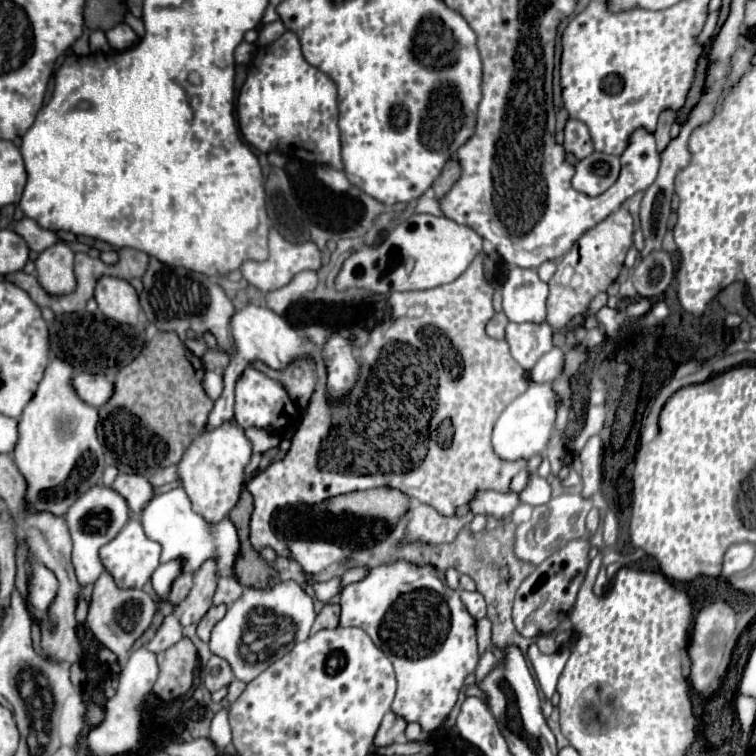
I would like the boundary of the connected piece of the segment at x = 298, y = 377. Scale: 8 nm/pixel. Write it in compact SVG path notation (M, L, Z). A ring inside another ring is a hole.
M254 361L250 363L250 367L266 373L270 379L276 379L284 385L286 393L290 395L290 399L304 409L308 405L310 393L314 391L314 383L316 383L316 369L314 369L314 361L294 361L286 371L274 371L270 367L266 367L262 361Z

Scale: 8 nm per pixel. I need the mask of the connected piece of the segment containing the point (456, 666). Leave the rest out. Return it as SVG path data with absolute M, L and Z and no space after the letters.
M398 559L374 567L366 579L346 585L340 593L340 607L340 625L364 629L374 645L386 651L388 659L392 661L398 681L392 711L408 723L420 723L424 733L434 733L454 709L464 687L464 679L474 673L478 665L476 621L466 611L458 591L448 589L446 583L442 587L442 577L438 577L438 569L434 565L414 565L410 561Z

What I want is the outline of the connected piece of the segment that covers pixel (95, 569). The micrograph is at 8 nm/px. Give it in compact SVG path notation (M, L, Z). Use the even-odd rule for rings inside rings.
M94 487L94 489L86 491L74 503L74 509L70 509L70 513L66 513L68 529L72 535L72 543L74 543L72 565L74 565L74 571L76 571L76 577L78 577L78 583L82 589L86 585L92 585L104 571L104 567L98 559L98 549L116 537L116 533L126 525L128 517L130 517L130 509L128 509L126 501L118 493L114 493L114 489L110 489L110 487Z

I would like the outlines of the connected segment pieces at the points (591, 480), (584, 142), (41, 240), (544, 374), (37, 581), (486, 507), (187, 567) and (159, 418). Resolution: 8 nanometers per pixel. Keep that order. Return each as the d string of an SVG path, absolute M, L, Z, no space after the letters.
M586 447L582 453L582 497L592 497L600 491L602 481L602 467L600 467L600 455L592 453L590 447Z
M568 119L566 127L564 127L564 149L574 153L578 159L588 157L594 147L590 143L590 135L588 135L588 127L576 119Z
M24 217L20 221L14 223L14 231L28 243L28 247L32 251L42 251L42 249L48 249L50 245L54 245L54 241L58 241L56 233L54 231L48 231L48 229L42 229L38 223L34 223L32 219Z
M554 347L546 355L540 357L540 361L530 371L530 377L534 383L550 383L554 381L564 367L564 353L560 347Z
M34 561L34 577L32 577L28 591L30 591L30 599L32 599L34 607L38 611L46 613L58 593L58 581L56 581L54 573L50 573L50 569L46 569L42 563Z
M476 491L472 497L470 511L472 513L484 513L484 515L494 515L498 519L508 517L514 507L518 505L518 493L498 493L498 491Z
M182 487L154 497L142 511L142 525L146 537L162 545L160 561L166 563L170 559L184 559L184 571L188 573L194 573L208 557L218 557L218 571L222 573L224 567L234 565L240 551L240 541L232 521L226 517L220 525L210 527L202 517L198 517L198 513L192 511L192 501Z
M158 333L132 363L122 367L114 381L112 397L98 409L98 435L102 437L106 463L116 465L122 473L138 473L152 475L164 467L176 465L184 451L192 445L198 433L206 425L206 417L214 407L214 401L204 393L204 365L202 359L194 357L182 341L178 341L176 333Z

